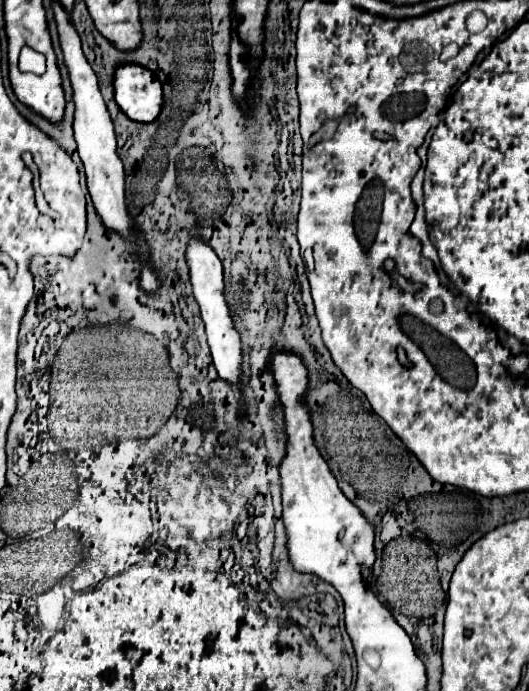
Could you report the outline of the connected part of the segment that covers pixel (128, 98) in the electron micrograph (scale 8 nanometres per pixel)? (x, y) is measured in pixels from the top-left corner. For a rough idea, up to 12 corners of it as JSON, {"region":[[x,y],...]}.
{"region":[[139,64],[115,66],[115,102],[153,122],[163,92]]}

